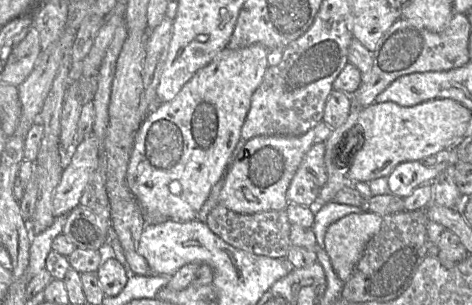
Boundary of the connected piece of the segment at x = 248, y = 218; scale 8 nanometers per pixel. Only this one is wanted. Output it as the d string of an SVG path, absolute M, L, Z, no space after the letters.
M217 205L208 214L206 224L209 229L234 248L270 258L286 258L290 243L290 223L286 209L255 214L235 213L222 205Z

